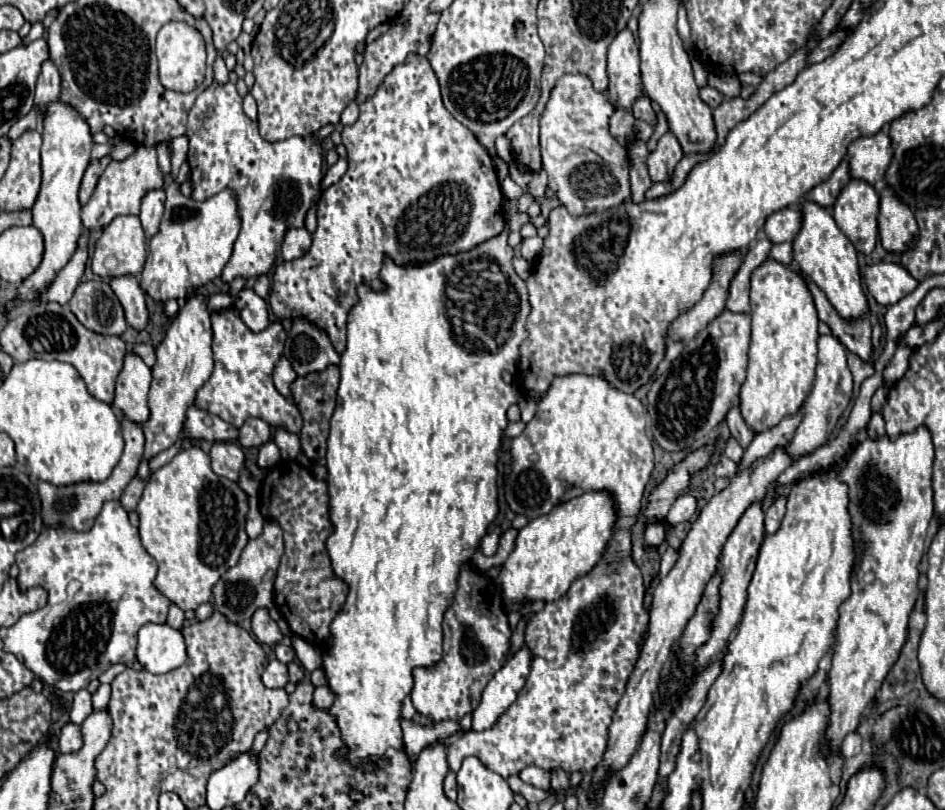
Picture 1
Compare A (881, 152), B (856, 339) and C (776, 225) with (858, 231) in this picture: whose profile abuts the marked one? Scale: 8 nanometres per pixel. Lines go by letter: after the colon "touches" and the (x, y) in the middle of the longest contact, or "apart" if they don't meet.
A: touches (864, 181)
B: apart
C: apart

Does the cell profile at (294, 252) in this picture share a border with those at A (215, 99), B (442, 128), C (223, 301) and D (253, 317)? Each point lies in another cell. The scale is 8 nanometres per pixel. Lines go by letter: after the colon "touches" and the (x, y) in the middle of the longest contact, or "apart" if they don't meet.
A: touches (284, 236)
B: touches (301, 255)
C: apart
D: apart

